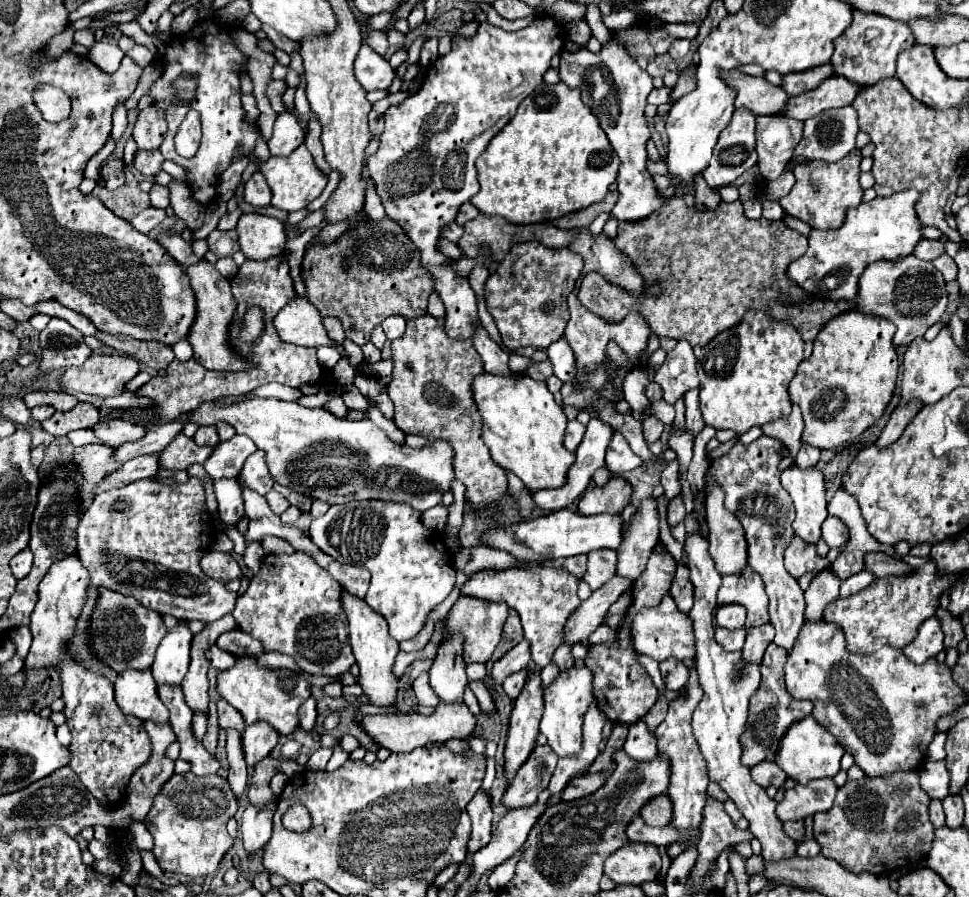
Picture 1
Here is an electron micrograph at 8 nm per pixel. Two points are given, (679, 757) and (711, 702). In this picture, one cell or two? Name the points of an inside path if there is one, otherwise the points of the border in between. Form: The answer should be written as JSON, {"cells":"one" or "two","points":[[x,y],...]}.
{"cells":"two","points":[[695,664],[699,684],[703,689],[703,697],[694,711],[692,729],[700,751],[704,756],[705,764],[708,766],[711,782]]}

